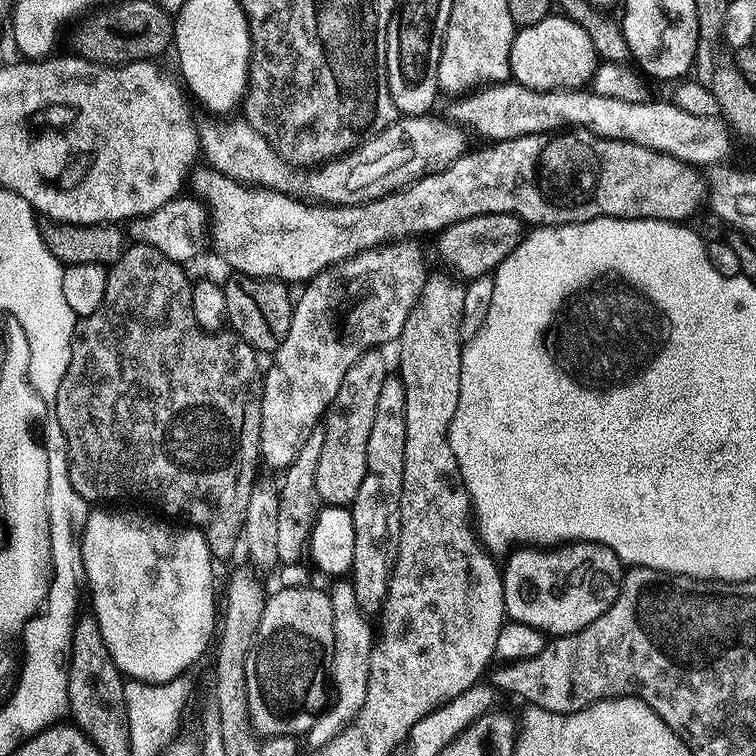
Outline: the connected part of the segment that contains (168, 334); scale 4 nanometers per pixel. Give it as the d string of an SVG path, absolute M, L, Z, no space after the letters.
M129 243L125 252L116 264L108 268L108 281L106 282L106 294L102 294L102 306L98 306L98 310L94 310L94 314L83 317L76 325L76 333L72 339L72 349L70 350L70 366L66 366L66 374L62 374L62 382L58 386L58 398L54 405L56 411L56 424L60 427L60 432L64 435L64 444L68 447L68 456L66 455L66 463L68 465L68 473L70 474L70 482L74 486L74 490L78 490L78 494L84 500L88 501L92 506L112 506L115 500L141 500L144 504L149 504L152 508L157 508L165 517L177 516L177 521L183 522L185 525L196 528L203 534L208 543L208 548L212 552L213 557L217 561L228 560L232 556L232 551L238 548L238 541L241 539L244 530L244 519L246 518L246 510L250 506L250 498L254 495L252 483L256 480L256 464L261 463L260 459L260 423L262 422L262 390L264 389L264 377L262 375L262 364L258 359L256 349L251 348L242 337L231 330L221 330L219 332L207 332L202 330L202 326L198 326L198 318L194 318L194 306L190 306L190 294L192 293L193 281L188 280L188 276L184 273L185 265L179 260L171 260L166 258L166 254L162 254L162 250L158 250L149 244Z

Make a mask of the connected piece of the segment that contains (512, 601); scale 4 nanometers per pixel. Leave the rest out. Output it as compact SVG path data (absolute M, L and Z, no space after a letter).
M593 540L561 542L555 546L520 546L507 553L502 564L504 577L504 610L508 620L532 626L545 637L569 636L594 622L618 598L622 579L622 562L610 550Z

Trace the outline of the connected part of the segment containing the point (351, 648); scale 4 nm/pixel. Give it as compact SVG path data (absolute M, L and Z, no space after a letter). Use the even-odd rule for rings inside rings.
M336 582L330 588L332 605L334 606L334 650L336 655L336 683L331 685L334 699L330 707L323 712L318 724L306 734L306 741L312 750L319 750L339 735L344 728L355 720L356 715L362 710L366 702L366 686L370 678L370 658L374 647L374 628L368 625L366 614L360 609L358 598L354 594L354 586L350 582ZM344 583L344 584L340 584ZM373 634L373 636L372 636Z

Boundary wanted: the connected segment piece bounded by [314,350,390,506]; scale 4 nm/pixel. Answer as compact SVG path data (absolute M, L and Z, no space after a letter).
M373 350L362 354L350 370L346 370L346 378L342 378L342 386L338 386L338 394L334 394L332 405L324 414L322 427L324 441L322 454L318 454L318 470L314 470L314 482L318 482L318 494L321 501L328 506L348 506L358 494L358 486L362 486L362 478L366 478L366 446L370 442L370 430L374 430L374 410L378 407L378 396L382 394L382 382L390 374L385 353Z

